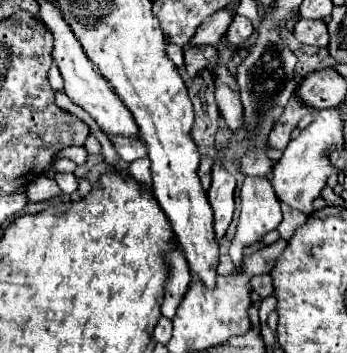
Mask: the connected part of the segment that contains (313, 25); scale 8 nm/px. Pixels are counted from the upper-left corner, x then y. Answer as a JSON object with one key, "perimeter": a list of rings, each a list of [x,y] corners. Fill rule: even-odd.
{"perimeter":[[[300,19],[294,25],[292,33],[304,45],[316,45],[316,47],[326,47],[328,45],[328,29],[326,29],[324,21]]]}

